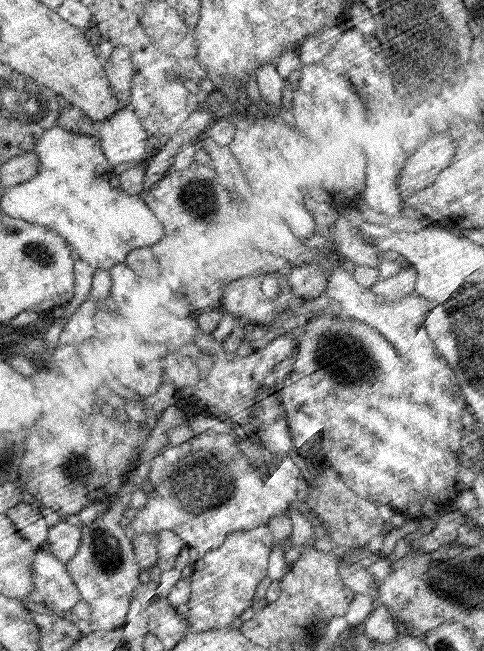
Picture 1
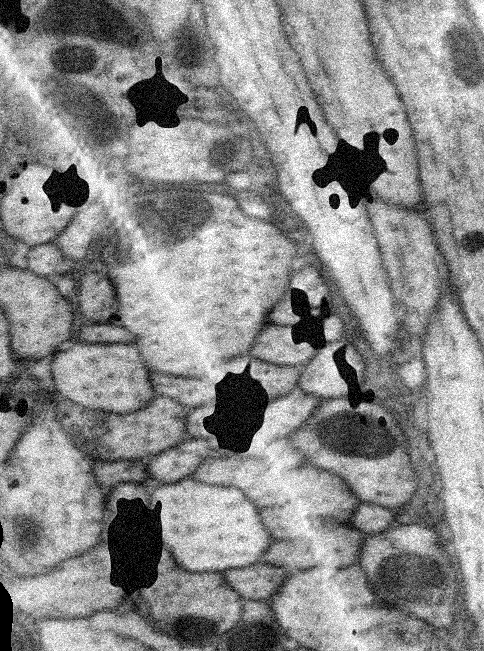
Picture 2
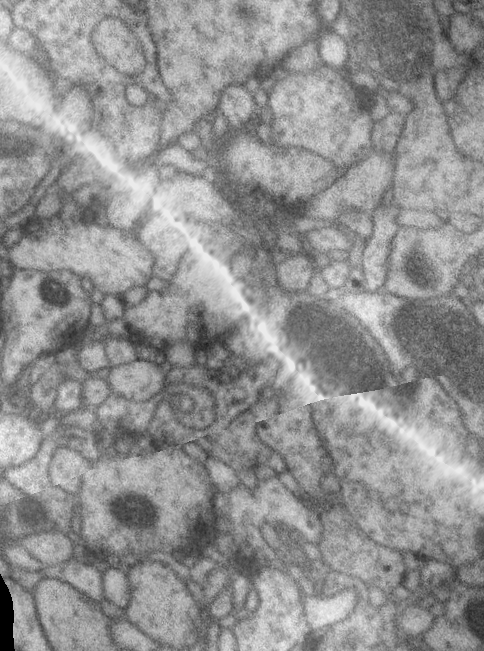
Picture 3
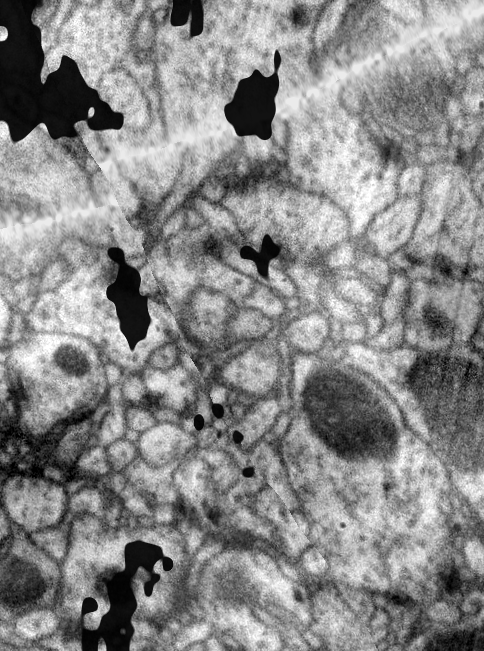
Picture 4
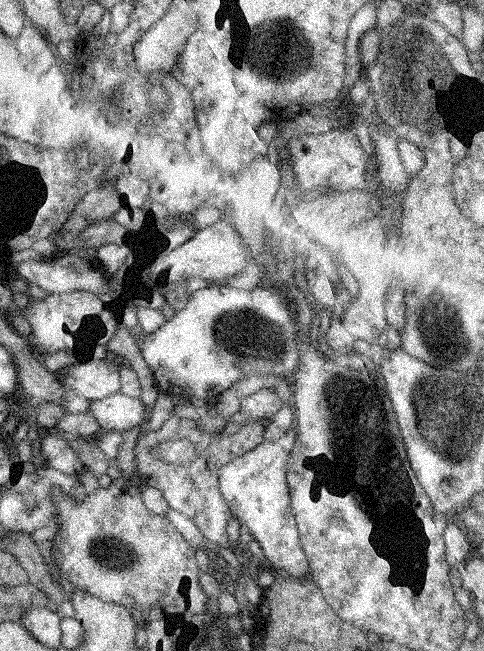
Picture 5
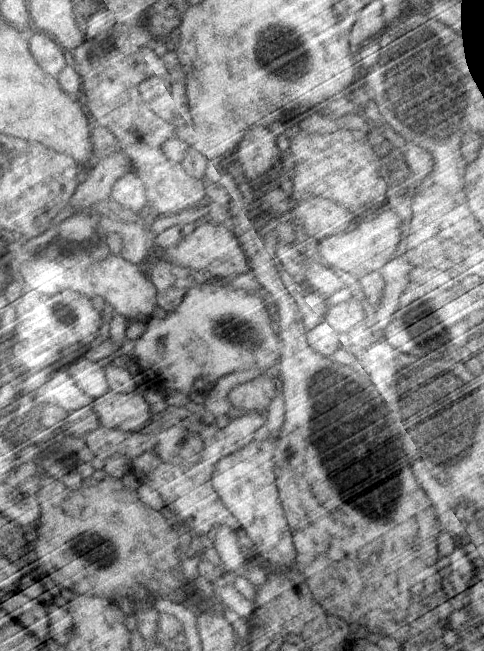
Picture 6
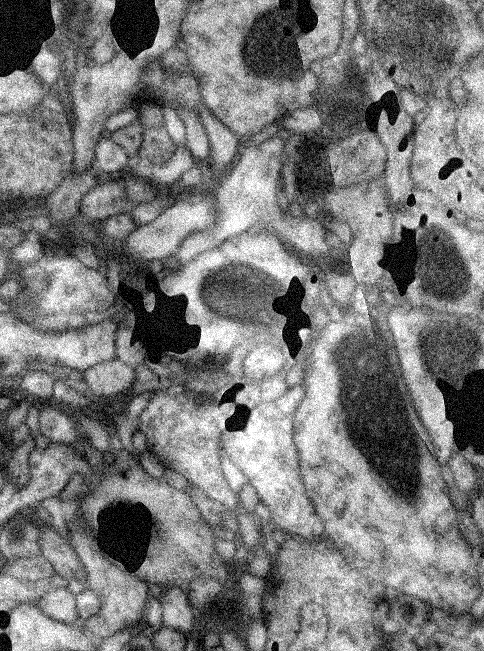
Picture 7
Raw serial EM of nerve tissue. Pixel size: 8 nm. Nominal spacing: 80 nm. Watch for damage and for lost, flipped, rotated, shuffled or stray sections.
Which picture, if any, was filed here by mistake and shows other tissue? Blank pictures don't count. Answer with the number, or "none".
2

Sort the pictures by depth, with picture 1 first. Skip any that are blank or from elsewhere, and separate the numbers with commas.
1, 4, 3, 6, 5, 7

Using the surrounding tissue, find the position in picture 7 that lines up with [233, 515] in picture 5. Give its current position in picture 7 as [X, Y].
[237, 475]

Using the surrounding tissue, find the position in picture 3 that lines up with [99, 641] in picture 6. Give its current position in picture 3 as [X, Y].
[160, 602]

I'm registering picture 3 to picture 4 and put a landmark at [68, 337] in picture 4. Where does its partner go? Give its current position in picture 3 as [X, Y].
[46, 273]

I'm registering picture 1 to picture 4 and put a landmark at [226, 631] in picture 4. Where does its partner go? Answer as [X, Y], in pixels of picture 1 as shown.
[190, 525]

